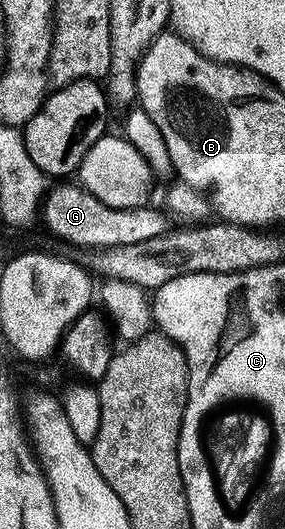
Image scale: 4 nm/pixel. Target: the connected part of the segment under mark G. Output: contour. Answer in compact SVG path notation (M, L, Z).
M58 183L58 185L47 192L40 210L40 221L46 224L46 229L54 237L67 241L70 245L79 245L79 250L103 249L104 247L116 247L124 243L144 243L144 239L156 239L156 235L164 235L168 228L168 217L161 208L148 209L141 207L137 209L117 209L116 207L105 206L100 199L82 188L78 183Z

